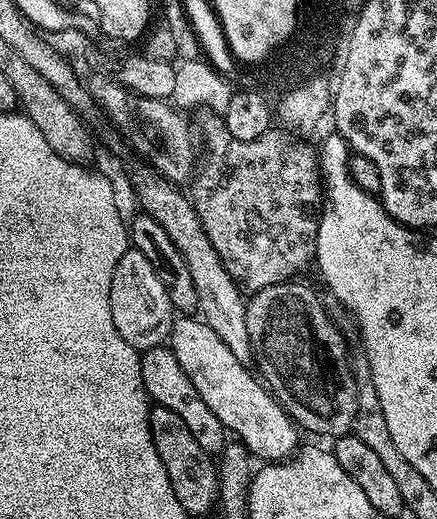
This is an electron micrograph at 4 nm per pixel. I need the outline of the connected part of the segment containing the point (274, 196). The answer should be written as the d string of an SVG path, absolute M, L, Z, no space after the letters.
M212 114L207 119L204 132L208 135L208 161L201 166L192 184L190 199L202 222L202 230L206 230L206 238L210 238L210 246L214 246L232 279L249 293L299 277L296 275L316 258L322 207L322 177L317 149L303 144L300 141L303 139L284 130L270 130L254 142L242 142L226 130L223 115Z

